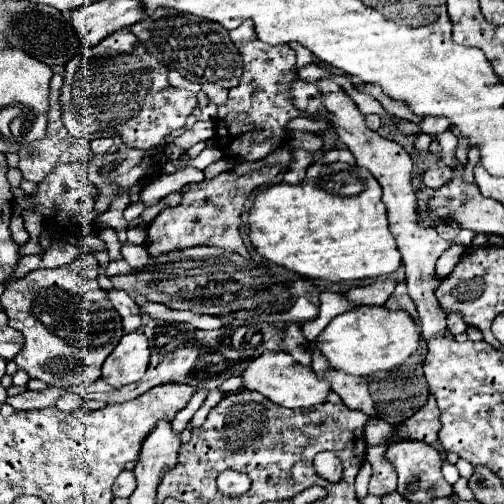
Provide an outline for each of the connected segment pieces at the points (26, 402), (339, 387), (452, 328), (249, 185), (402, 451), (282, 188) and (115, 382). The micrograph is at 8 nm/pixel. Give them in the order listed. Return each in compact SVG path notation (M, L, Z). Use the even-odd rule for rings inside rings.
M49 386L43 392L21 392L17 396L7 396L7 404L13 406L15 410L39 410L39 408L49 408L55 404L57 396L61 396L65 390L57 386Z
M311 346L311 354L313 354L313 366L311 366L313 372L331 384L331 390L335 394L339 394L339 398L343 400L343 404L347 408L361 410L369 418L377 416L377 410L375 410L373 402L371 402L365 378L349 376L349 374L341 374L337 370L333 370L329 366L329 362L321 356L321 352L315 346Z
M453 312L453 316L447 316L447 330L457 336L461 332L467 330L467 324L461 320L461 316L457 316L457 312Z
M223 172L213 180L203 180L201 184L191 184L191 190L185 192L185 198L179 206L163 210L149 226L147 226L147 240L145 246L149 254L161 256L171 250L183 250L189 246L219 246L231 252L237 252L249 258L249 252L241 238L241 212L255 188L265 182L271 182L275 176L271 172L249 172L243 176Z
M411 440L395 442L395 444L391 444L391 448L387 448L385 456L397 468L397 474L399 474L397 492L405 500L409 500L409 502L429 502L433 498L453 494L453 488L445 482L445 478L441 474L441 464L443 464L441 454L433 446L429 446L425 442L411 442Z
M313 162L301 184L273 184L259 192L249 208L249 240L253 248L273 264L285 266L307 278L337 280L367 280L397 272L401 256L393 234L389 232L387 208L381 202L379 182L357 164L321 164Z
M143 332L125 334L103 364L103 380L113 388L139 382L149 366L149 344Z

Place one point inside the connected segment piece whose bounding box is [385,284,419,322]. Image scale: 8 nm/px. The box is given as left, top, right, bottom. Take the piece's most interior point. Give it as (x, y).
(399, 301)

